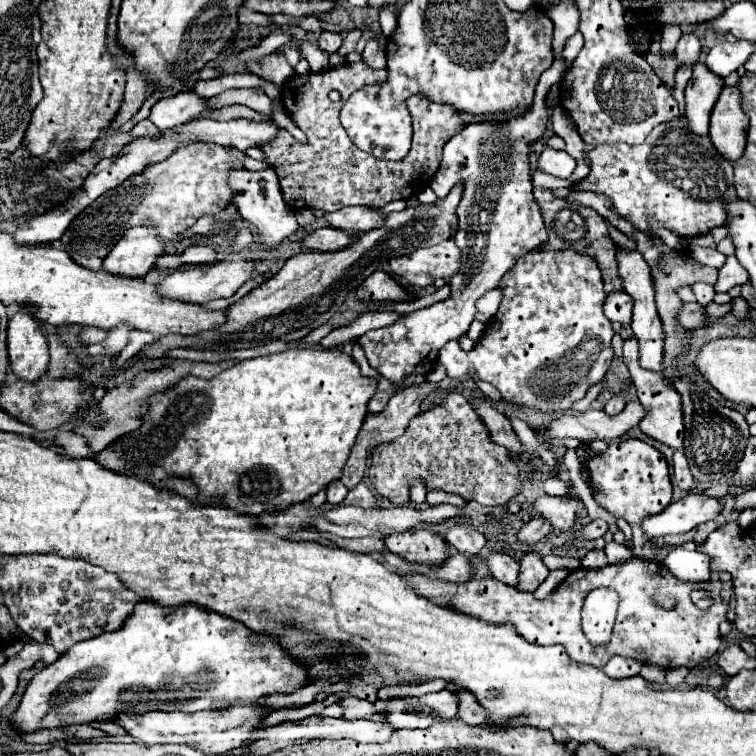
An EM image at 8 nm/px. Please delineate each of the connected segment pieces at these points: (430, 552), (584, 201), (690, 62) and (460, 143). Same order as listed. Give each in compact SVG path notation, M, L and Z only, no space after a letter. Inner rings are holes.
M413 527L411 531L385 537L385 547L391 553L407 561L427 563L427 565L441 563L447 559L445 545L447 543L441 535L433 533L431 529L423 529L423 527Z
M571 191L567 195L569 203L579 203L583 207L591 207L595 209L599 215L603 215L607 219L607 207L611 207L611 201L605 195L593 193L593 191Z
M683 33L683 37L679 39L679 45L675 49L675 57L681 63L681 67L693 67L699 61L699 53L701 53L699 39L691 33Z
M557 55L553 65L543 71L539 79L531 111L511 117L505 123L467 125L445 143L439 171L433 175L429 187L437 197L445 197L455 183L463 181L465 185L463 199L457 207L459 227L453 235L453 241L461 247L463 257L459 273L449 281L451 295L427 309L403 315L389 327L373 329L359 337L359 345L365 351L369 365L393 385L403 385L403 381L411 375L427 375L437 365L439 349L447 341L465 335L469 325L475 321L477 299L495 289L505 271L511 269L519 257L527 255L547 239L539 205L533 199L527 147L543 137L547 125L545 97L549 87L563 79L565 71L567 61L563 55Z

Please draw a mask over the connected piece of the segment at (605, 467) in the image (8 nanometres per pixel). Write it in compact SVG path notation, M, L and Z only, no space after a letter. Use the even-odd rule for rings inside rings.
M619 439L609 445L607 451L593 455L585 469L589 473L589 481L595 485L593 497L595 501L607 509L615 518L623 518L632 528L632 553L635 557L653 559L655 543L645 539L645 533L640 528L641 519L647 515L655 515L663 511L671 503L671 481L669 467L663 455L641 439Z

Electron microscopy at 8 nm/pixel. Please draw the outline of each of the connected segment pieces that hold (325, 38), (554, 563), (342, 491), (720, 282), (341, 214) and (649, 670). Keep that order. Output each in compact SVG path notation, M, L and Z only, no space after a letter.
M323 31L319 35L319 47L325 51L325 53L335 53L339 47L341 47L341 35L339 33L331 33L331 31Z
M555 555L543 556L543 563L547 566L549 571L567 568L567 569L579 569L581 563L579 559L573 559L573 557L559 557Z
M333 481L327 485L327 503L341 505L345 495L347 495L347 487L341 481Z
M727 257L725 265L719 269L719 279L715 283L715 291L717 293L723 293L723 291L729 291L731 287L735 285L743 285L749 281L749 275L747 271L739 265L739 261L735 257Z
M343 207L333 213L323 213L323 219L327 221L329 227L341 229L347 233L357 233L357 231L371 231L375 227L383 225L381 213L375 213L373 209L367 207Z
M643 665L643 669L641 669L641 673L639 673L639 675L643 675L643 677L645 677L645 679L649 679L649 681L661 683L661 681L665 681L665 673L667 673L667 671L663 671L663 667Z

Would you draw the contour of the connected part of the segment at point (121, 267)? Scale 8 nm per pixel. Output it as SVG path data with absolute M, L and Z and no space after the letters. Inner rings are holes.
M131 227L105 257L103 269L115 275L143 277L163 251L163 239L155 235L155 227Z

